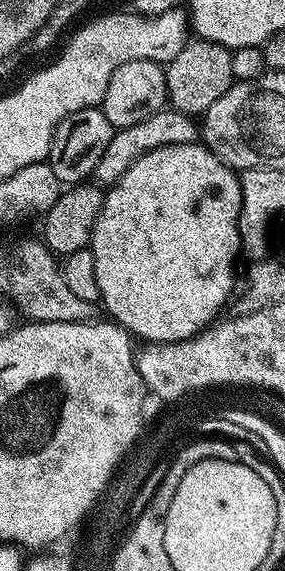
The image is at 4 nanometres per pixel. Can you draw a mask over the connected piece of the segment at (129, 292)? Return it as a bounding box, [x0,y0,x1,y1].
[88,143,242,343]

